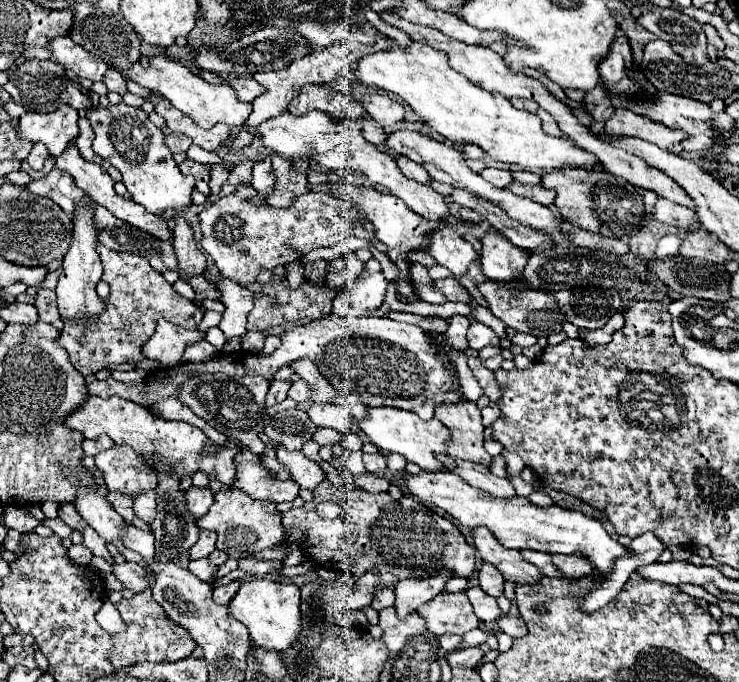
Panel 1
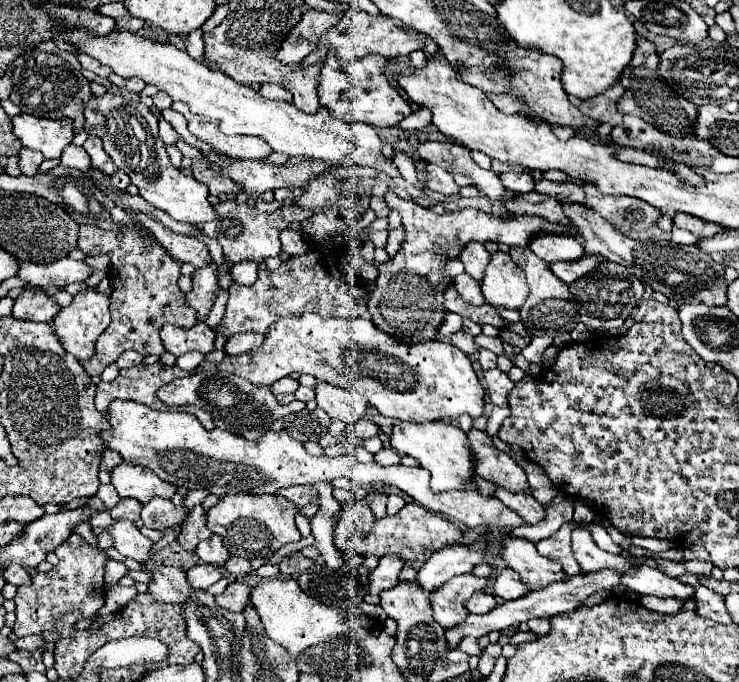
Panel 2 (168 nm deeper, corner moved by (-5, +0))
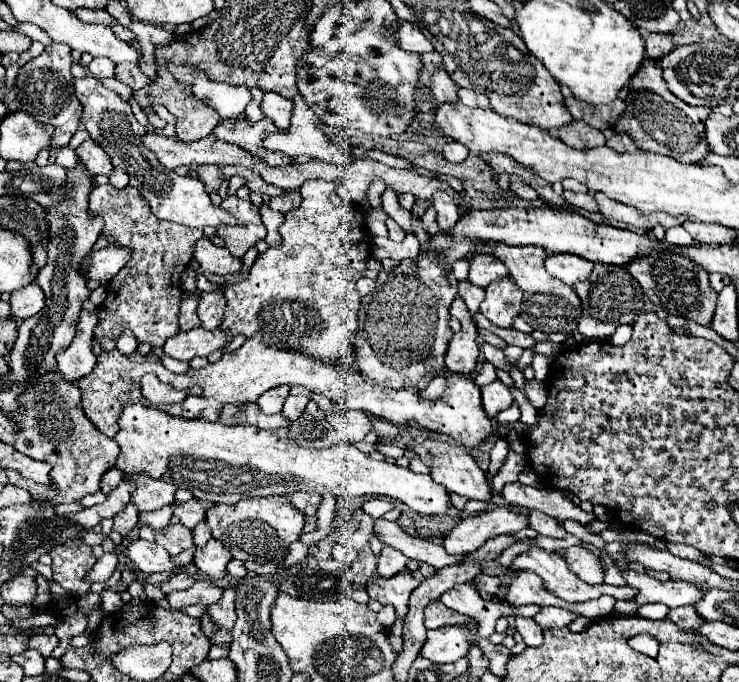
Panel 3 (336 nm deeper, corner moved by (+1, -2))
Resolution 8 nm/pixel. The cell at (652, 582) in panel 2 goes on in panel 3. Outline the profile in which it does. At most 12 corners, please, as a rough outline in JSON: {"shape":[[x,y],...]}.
{"shape":[[644,572],[624,578],[640,592],[638,606],[670,608],[698,602],[704,594],[690,582],[660,582]]}

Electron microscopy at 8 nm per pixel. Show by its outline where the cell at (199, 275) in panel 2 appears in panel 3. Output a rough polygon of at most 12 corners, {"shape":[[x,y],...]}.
{"shape":[[188,294],[180,304],[178,326],[184,332],[200,326],[196,316],[200,294]]}

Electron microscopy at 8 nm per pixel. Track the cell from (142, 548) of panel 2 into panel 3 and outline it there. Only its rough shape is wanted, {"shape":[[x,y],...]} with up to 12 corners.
{"shape":[[136,540],[126,556],[146,572],[172,572],[172,556],[154,542]]}

